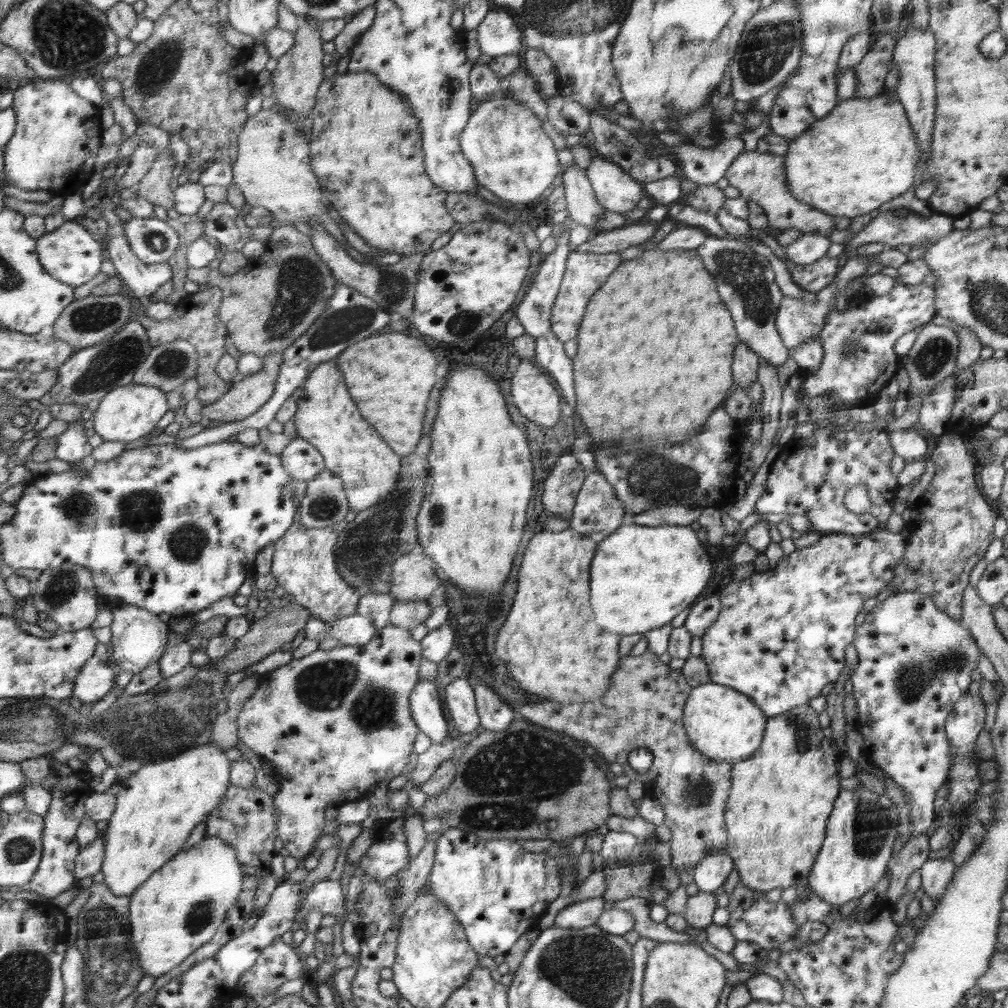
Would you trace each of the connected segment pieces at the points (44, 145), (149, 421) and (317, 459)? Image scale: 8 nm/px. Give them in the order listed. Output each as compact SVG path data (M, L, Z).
M35 79L13 91L11 107L19 111L19 123L12 140L5 146L5 172L12 185L24 190L48 190L53 197L68 199L80 193L96 172L96 160L103 145L102 108L80 96L66 79Z
M134 382L105 396L96 412L94 429L105 441L122 441L126 444L148 437L153 430L158 429L160 420L170 411L168 394L164 390Z
M294 438L294 441L284 448L280 458L283 467L297 483L308 483L325 470L322 456L304 438Z

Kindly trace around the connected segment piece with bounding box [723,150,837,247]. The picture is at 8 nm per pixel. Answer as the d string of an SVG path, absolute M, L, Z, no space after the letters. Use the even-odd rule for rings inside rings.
M742 151L732 164L726 169L723 176L730 186L738 189L740 197L750 199L762 206L768 218L770 228L783 229L775 235L776 242L781 247L792 244L800 235L806 233L823 234L829 236L836 225L836 217L811 207L805 202L792 198L788 190L787 180L784 174L784 156L774 153L760 153L759 151Z

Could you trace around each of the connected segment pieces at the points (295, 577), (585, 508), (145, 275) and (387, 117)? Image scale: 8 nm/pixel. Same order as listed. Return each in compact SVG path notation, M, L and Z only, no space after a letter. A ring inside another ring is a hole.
M297 519L296 524L274 546L271 572L277 584L286 590L286 594L294 596L296 604L307 607L312 617L324 622L336 622L356 613L361 597L359 591L339 575L336 566L339 537L346 526L347 522L342 520L333 526L316 529L304 527Z
M592 471L588 473L582 488L579 490L573 517L570 520L570 528L599 543L622 527L625 513L626 506L622 499L618 497L618 494L616 494L615 487L607 481L605 475L598 471Z
M108 200L104 205L105 210L102 212L102 215L100 215L108 220L109 223L108 229L110 230L111 239L108 246L107 257L114 262L120 277L124 279L129 286L131 294L135 297L137 302L147 307L147 313L156 320L168 320L177 313L178 304L171 304L166 300L157 299L155 294L163 284L174 280L174 268L167 262L148 264L139 257L138 253L133 251L127 236L126 225L122 223L120 216L116 214L116 207L118 207L118 204L114 204L112 200Z
M346 71L343 74L336 73L334 76L327 78L323 84L319 86L318 100L314 106L314 111L311 112L313 129L312 140L310 140L310 168L317 176L320 186L324 190L328 190L328 200L332 202L332 206L336 208L336 212L340 212L341 218L352 228L355 233L361 236L372 248L376 250L387 250L389 253L405 254L406 257L413 254L430 253L432 242L436 240L444 232L448 232L454 226L455 219L449 213L446 205L447 193L436 186L430 177L426 174L424 166L424 155L422 146L422 131L419 130L419 119L413 114L413 108L410 103L391 87L387 87L379 81L375 74L365 72L350 72Z

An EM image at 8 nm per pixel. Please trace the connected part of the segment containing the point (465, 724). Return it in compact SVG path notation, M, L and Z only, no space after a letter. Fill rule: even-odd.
M457 678L450 682L445 690L445 703L456 730L461 735L475 732L476 728L480 726L475 689L470 686L466 678Z

